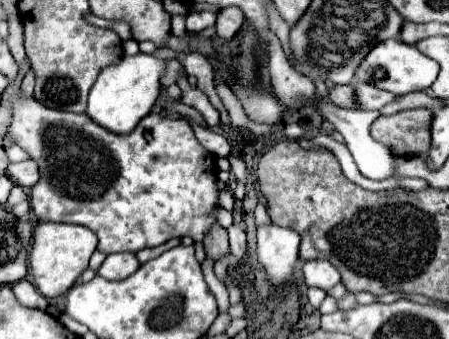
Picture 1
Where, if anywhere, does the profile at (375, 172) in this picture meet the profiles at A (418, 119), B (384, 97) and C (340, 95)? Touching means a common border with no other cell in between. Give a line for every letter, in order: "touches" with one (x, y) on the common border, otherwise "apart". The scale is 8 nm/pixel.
A: touches (378, 140)
B: touches (368, 109)
C: touches (342, 106)

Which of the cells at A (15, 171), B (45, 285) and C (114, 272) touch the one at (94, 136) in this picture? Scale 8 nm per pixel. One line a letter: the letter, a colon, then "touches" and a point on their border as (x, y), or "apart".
A: touches (38, 171)
B: touches (75, 224)
C: touches (122, 252)

